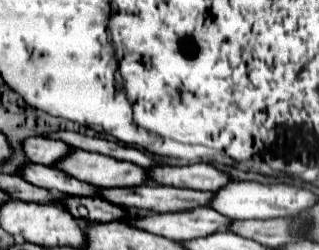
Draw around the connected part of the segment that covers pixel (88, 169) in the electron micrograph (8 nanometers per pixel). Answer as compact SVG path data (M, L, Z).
M74 150L70 156L58 162L56 168L100 188L132 188L152 182L148 170L142 166L84 150Z

